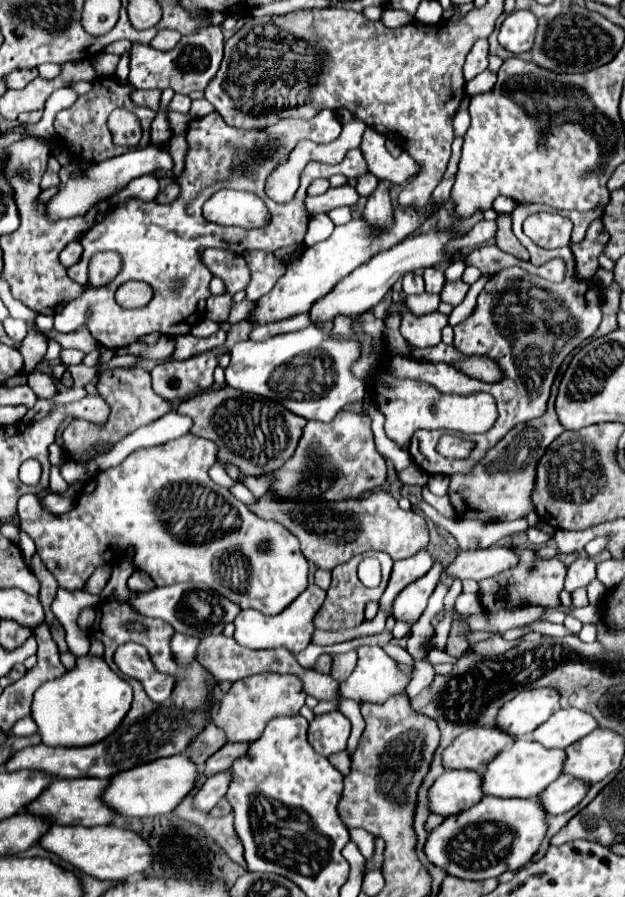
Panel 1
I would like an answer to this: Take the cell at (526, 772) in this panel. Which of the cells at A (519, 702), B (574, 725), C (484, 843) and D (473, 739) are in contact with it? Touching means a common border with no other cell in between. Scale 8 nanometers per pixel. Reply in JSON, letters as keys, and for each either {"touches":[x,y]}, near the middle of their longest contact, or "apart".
{"A":{"touches":[522,737]},"B":{"touches":[544,745]},"C":{"touches":[511,797]},"D":{"touches":[497,754]}}

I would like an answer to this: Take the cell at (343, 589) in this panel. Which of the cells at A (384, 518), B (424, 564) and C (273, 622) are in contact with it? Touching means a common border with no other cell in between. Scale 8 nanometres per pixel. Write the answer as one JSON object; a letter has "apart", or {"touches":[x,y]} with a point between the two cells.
{"A":{"touches":[382,551]},"B":{"touches":[388,580]},"C":{"touches":[317,610]}}

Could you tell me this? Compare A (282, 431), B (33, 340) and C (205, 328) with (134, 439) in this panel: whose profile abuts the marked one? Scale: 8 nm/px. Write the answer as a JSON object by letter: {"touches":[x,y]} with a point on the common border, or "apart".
{"A":{"touches":[188,416]},"B":"apart","C":"apart"}

